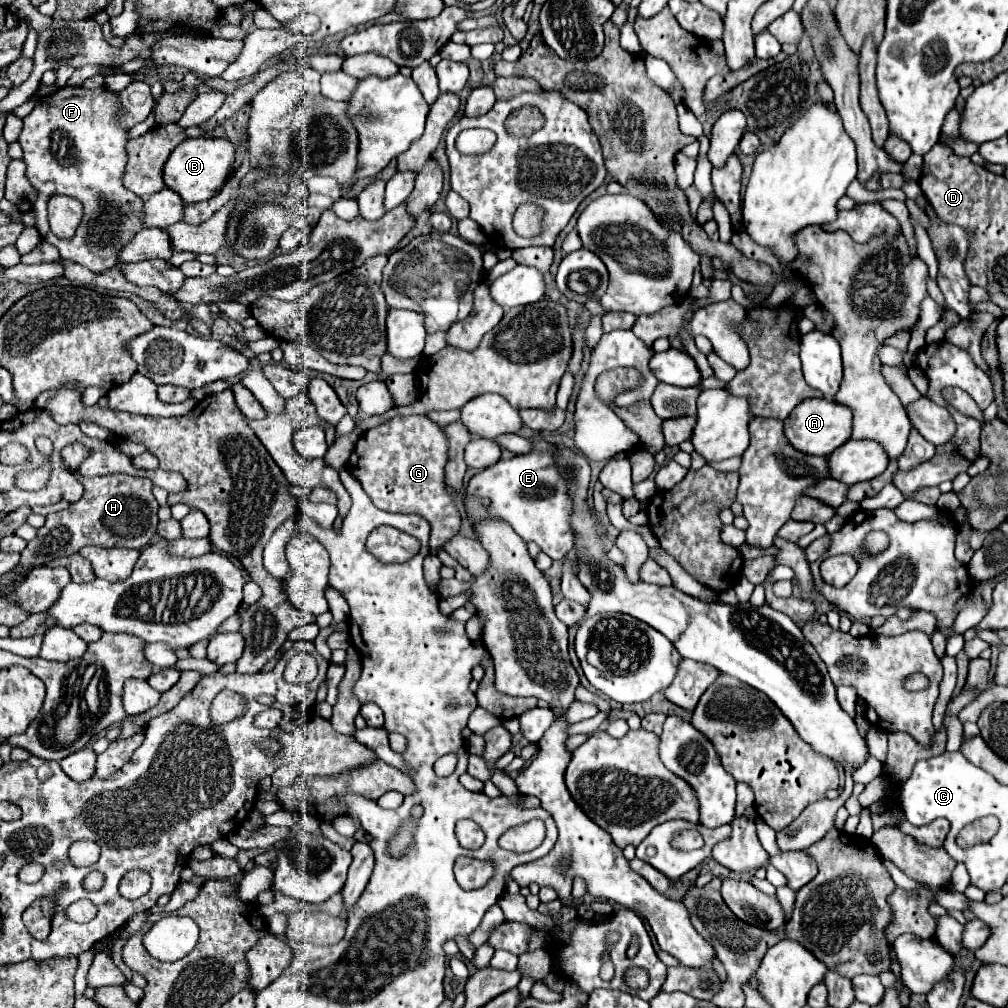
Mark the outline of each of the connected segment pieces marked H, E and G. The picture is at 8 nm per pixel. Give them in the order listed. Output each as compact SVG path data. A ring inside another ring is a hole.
M126 474L84 478L84 496L70 504L70 508L48 514L46 524L38 530L38 536L22 550L20 566L44 564L48 560L70 556L84 546L104 548L134 548L142 550L150 544L158 528L158 502L152 494L152 482L146 478L134 478Z
M548 446L540 450L532 448L528 454L500 460L496 466L478 472L466 488L466 514L470 522L478 524L482 520L502 520L510 524L524 542L536 542L552 560L562 560L574 548L570 518L576 506L572 496L568 496L568 480L556 466L556 454ZM480 498L488 498L492 502L490 508L484 508Z
M396 416L388 422L384 422L382 426L376 426L360 436L360 440L356 442L356 446L352 450L346 470L356 480L360 480L364 492L370 496L370 500L374 502L376 508L380 508L384 512L418 514L418 516L426 518L432 528L430 548L438 548L438 546L442 546L442 542L448 542L460 530L460 512L444 482L446 462L448 462L448 438L436 422L432 422L426 416Z

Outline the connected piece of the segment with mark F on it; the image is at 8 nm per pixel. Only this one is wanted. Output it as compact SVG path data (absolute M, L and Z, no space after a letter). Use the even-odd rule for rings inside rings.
M64 86L56 90L52 96L46 96L38 100L34 110L24 118L24 128L18 138L22 150L24 150L24 162L26 162L26 178L30 184L40 192L38 200L32 206L34 218L36 218L36 230L40 232L42 240L48 244L56 246L60 256L72 262L82 264L84 268L100 274L106 272L114 266L120 264L120 250L144 228L144 200L130 190L124 188L122 176L124 176L124 166L128 162L128 130L124 130L118 124L118 116L124 114L120 106L120 96L118 92L112 92L108 88L72 88ZM50 194L68 194L72 198L78 198L84 206L84 216L80 226L76 228L76 234L70 240L60 240L50 226L46 224L46 202Z

